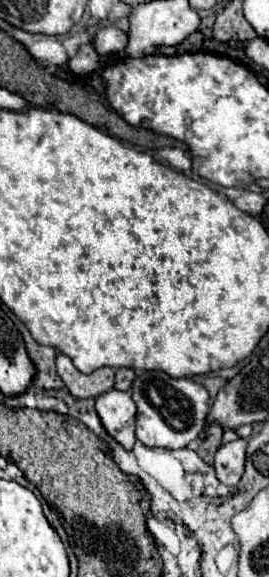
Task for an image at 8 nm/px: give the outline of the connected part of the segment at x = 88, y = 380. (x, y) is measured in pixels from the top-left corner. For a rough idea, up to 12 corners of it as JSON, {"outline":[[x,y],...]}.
{"outline":[[65,354],[57,372],[75,398],[95,398],[115,384],[115,368],[83,374]]}

